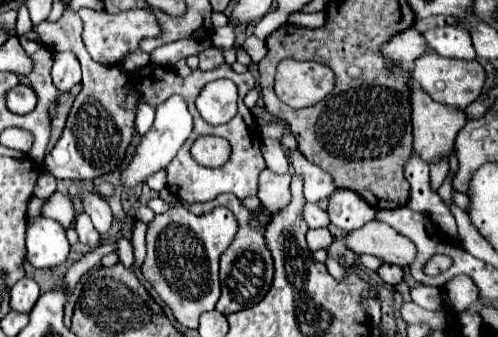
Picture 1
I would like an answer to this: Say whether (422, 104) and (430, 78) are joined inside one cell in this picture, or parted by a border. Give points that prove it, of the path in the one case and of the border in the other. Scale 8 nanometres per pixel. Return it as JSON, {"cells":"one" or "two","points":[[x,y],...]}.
{"cells":"two","points":[[412,81],[417,81],[421,88],[435,102],[464,110]]}

